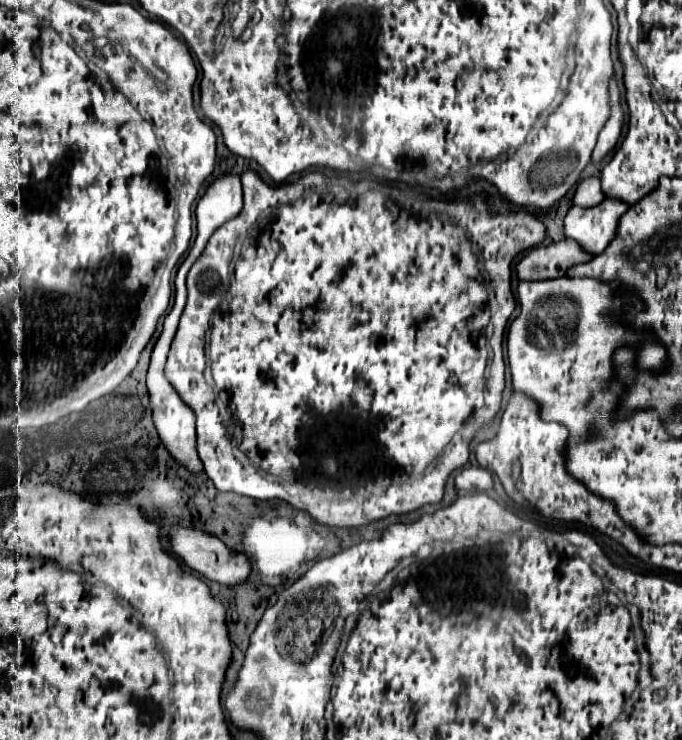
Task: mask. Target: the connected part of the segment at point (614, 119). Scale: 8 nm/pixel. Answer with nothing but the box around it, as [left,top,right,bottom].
[591,77,625,163]

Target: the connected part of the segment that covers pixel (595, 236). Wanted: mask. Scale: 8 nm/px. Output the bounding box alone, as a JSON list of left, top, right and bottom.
[563,199,627,255]

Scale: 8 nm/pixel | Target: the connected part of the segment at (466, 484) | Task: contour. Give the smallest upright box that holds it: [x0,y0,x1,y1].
[455,467,493,491]

